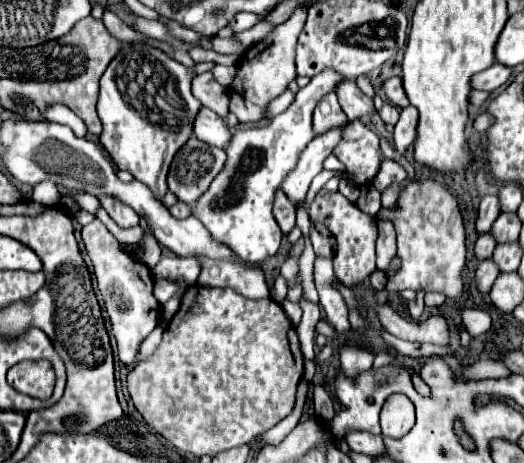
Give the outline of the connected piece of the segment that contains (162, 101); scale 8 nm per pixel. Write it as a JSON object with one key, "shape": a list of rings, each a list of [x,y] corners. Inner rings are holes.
{"shape":[[[125,42],[117,58],[109,62],[107,70],[101,76],[97,114],[103,122],[103,132],[99,136],[99,142],[109,152],[119,170],[131,172],[139,182],[147,184],[157,198],[163,198],[163,194],[167,192],[169,164],[175,152],[193,134],[193,118],[201,108],[201,102],[197,102],[191,94],[191,80],[193,80],[191,74],[201,74],[211,66],[213,64],[195,64],[193,68],[187,68],[177,60],[169,58],[163,50],[153,48],[145,42]]]}

